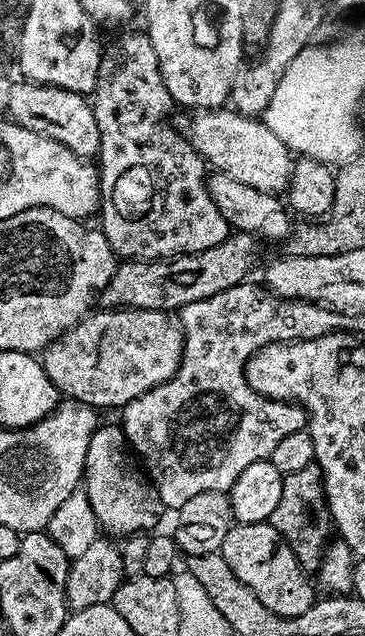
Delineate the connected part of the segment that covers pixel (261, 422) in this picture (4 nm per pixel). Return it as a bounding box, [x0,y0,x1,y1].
[121,282,336,510]

